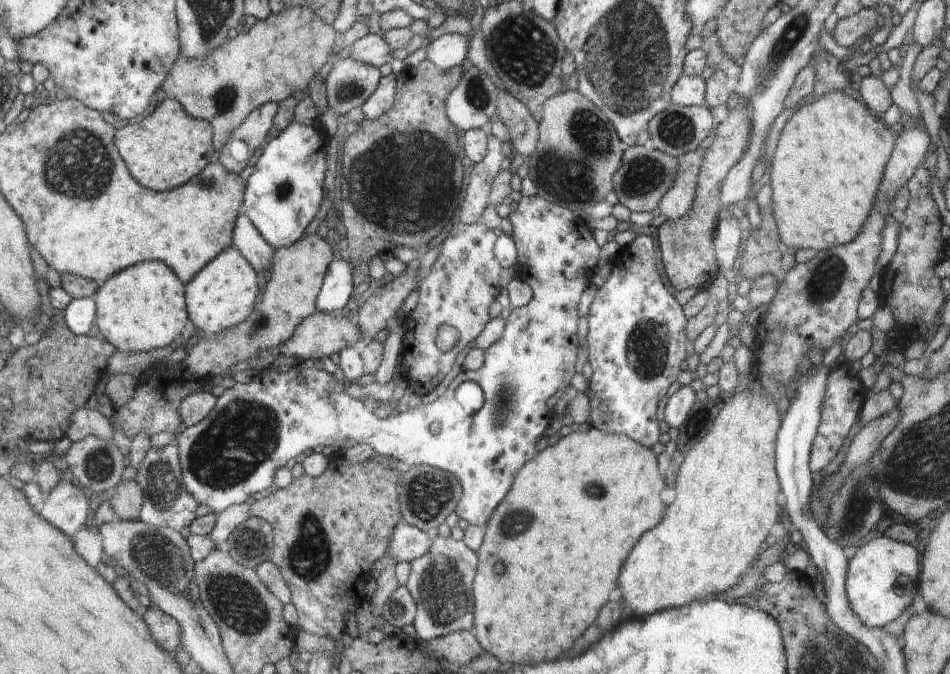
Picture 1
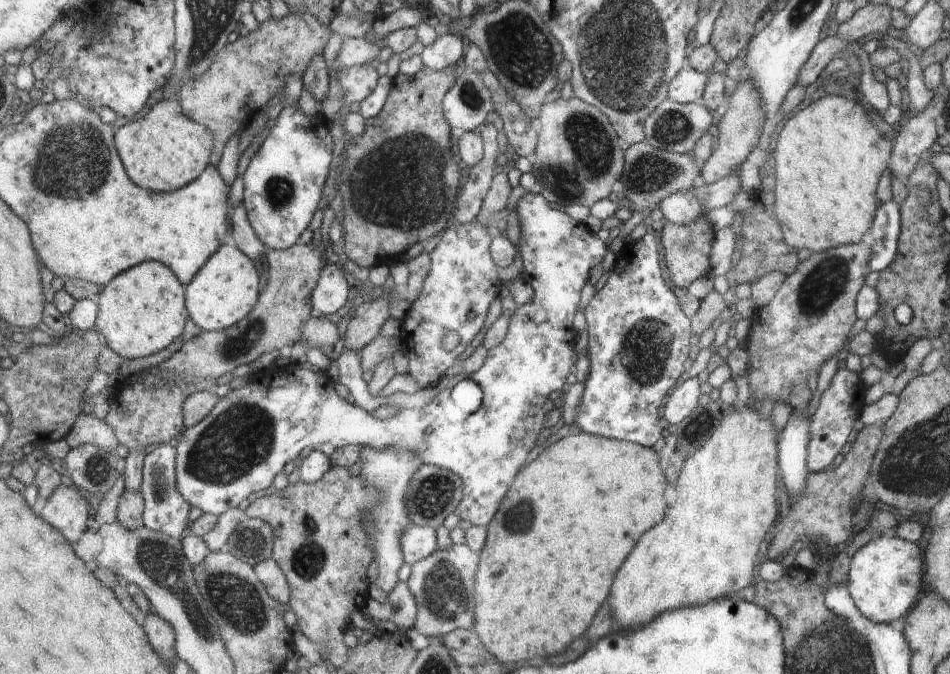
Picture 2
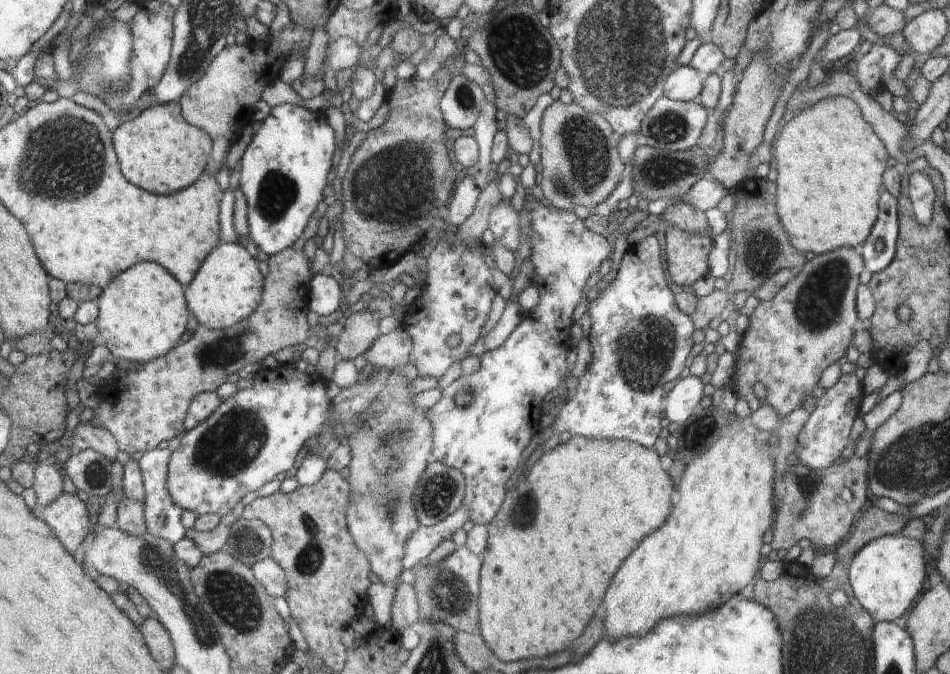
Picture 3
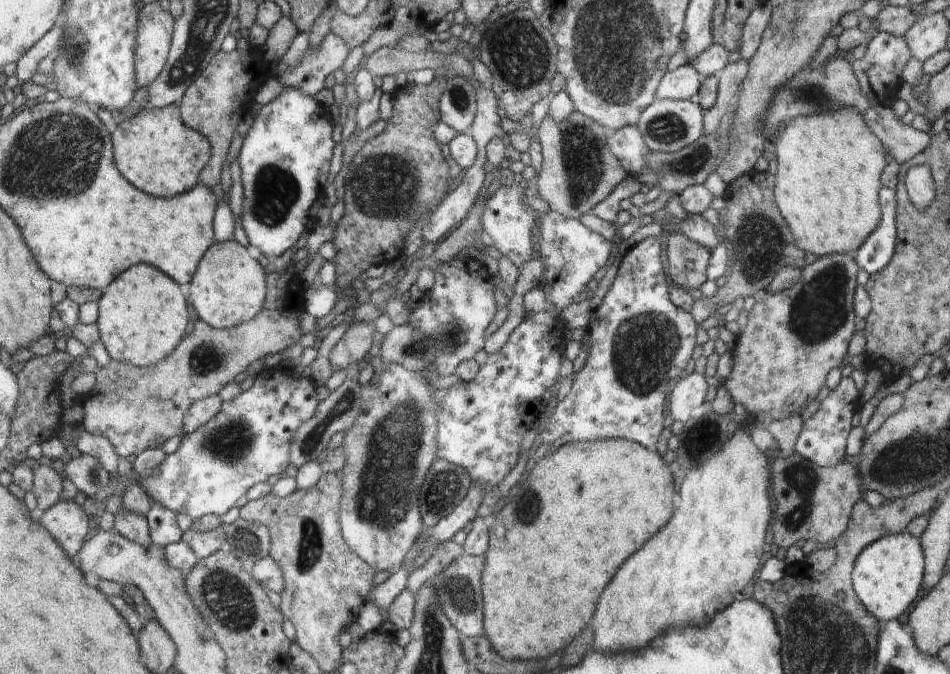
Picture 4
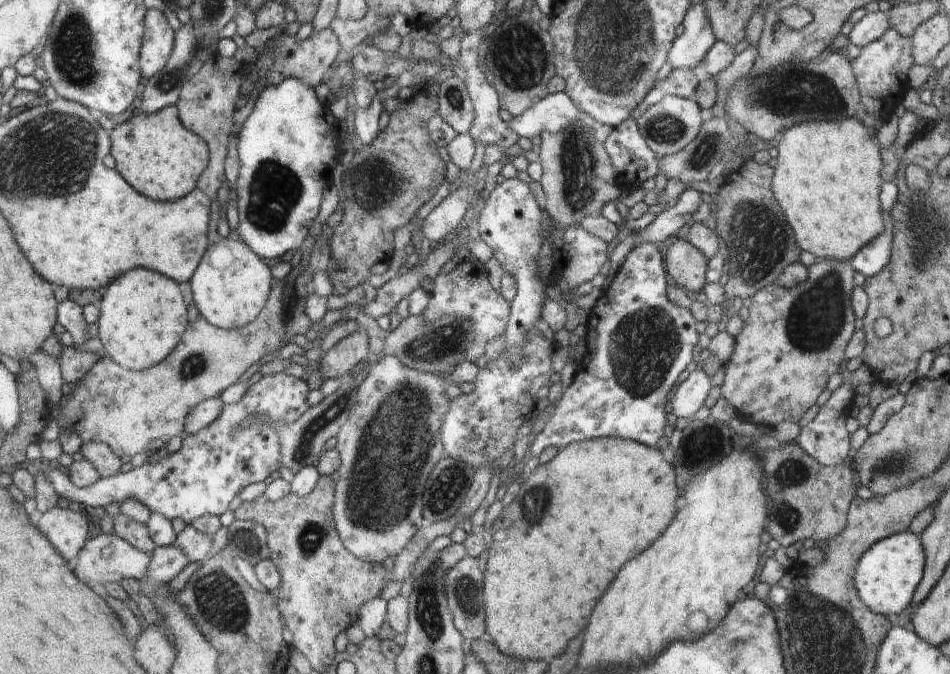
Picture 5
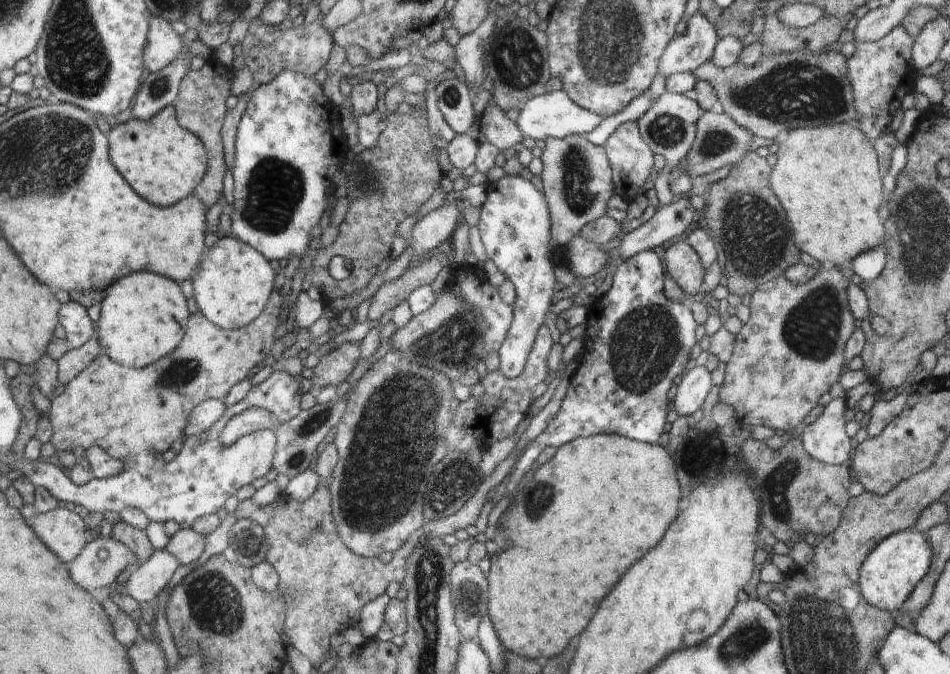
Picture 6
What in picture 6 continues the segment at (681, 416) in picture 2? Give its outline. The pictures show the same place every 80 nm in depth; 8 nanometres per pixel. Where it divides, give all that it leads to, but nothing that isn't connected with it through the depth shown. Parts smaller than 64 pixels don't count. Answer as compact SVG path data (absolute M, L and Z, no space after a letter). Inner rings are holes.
M694 366L676 384L672 404L678 414L687 417L704 404L713 386L710 373L705 366Z

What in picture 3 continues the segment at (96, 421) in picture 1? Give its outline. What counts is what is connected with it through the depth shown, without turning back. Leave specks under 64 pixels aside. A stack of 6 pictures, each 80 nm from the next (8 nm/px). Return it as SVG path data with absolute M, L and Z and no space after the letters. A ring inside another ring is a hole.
M91 422L87 424L79 423L76 426L76 430L74 430L72 438L70 438L71 448L74 452L94 450L94 452L102 454L110 462L116 461L119 452L117 440L114 439L114 436L108 430L98 428Z

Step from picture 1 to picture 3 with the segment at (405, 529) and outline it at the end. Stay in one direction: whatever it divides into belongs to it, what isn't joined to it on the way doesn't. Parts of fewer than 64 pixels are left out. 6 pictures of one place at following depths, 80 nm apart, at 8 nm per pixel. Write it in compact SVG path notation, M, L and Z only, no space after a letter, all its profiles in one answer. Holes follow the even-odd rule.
M460 506L456 512L446 516L438 524L426 528L418 526L410 540L406 542L406 570L411 570L418 562L428 560L430 553L436 549L443 540L452 538L453 534L462 529L464 523L470 518L470 508Z

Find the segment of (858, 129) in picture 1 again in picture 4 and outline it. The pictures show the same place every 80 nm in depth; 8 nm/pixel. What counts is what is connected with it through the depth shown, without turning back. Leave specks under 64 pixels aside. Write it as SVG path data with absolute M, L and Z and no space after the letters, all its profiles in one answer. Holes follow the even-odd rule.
M857 108L798 117L771 140L777 155L776 203L802 250L817 257L854 254L881 219L880 174L889 156Z

